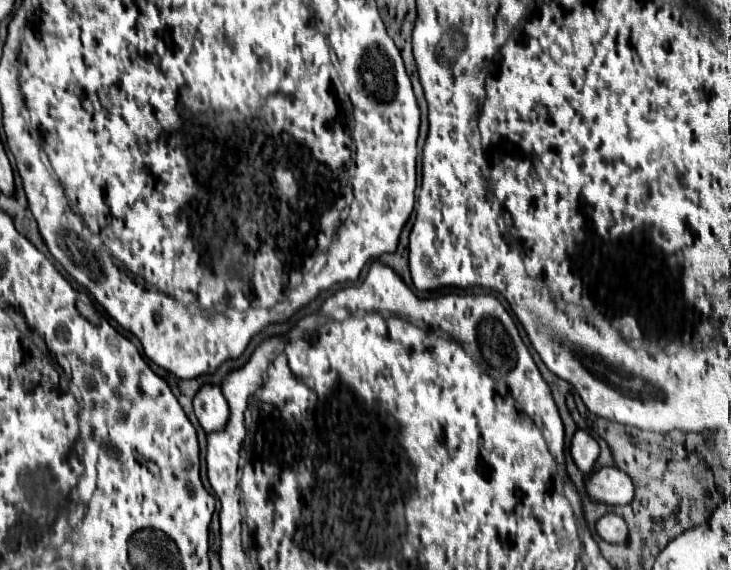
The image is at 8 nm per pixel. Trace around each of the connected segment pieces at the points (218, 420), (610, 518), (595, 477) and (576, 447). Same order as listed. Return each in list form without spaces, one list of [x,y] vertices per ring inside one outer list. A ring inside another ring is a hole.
[[[204,384],[194,396],[194,412],[206,434],[222,430],[228,422],[228,402],[216,384]]]
[[[618,514],[602,516],[596,524],[596,530],[606,542],[612,542],[612,544],[622,544],[628,538],[628,526],[626,526],[624,518]]]
[[[600,468],[590,474],[586,480],[586,488],[592,500],[606,504],[630,504],[634,498],[634,482],[620,468]]]
[[[578,430],[574,434],[574,438],[572,438],[570,452],[572,452],[572,458],[574,458],[576,466],[584,474],[590,474],[594,464],[596,464],[596,460],[598,460],[598,456],[600,456],[600,446],[586,430]]]

